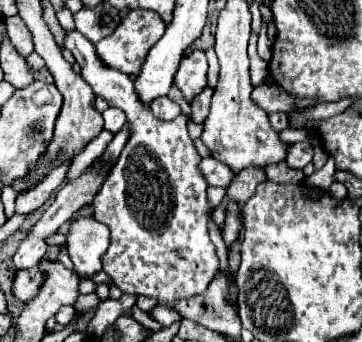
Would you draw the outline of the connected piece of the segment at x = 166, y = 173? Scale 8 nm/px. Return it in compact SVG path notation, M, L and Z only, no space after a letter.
M66 32L66 48L74 54L80 64L80 74L92 86L94 94L102 96L110 106L122 108L126 114L126 124L130 126L128 142L118 156L116 166L112 166L98 198L94 198L94 218L106 222L110 228L110 246L102 256L102 270L112 278L112 282L124 294L142 294L156 298L160 304L170 306L172 300L186 300L194 294L206 290L214 274L218 272L216 248L208 236L208 202L206 202L206 182L198 174L198 162L202 160L194 148L194 142L186 130L186 116L178 116L170 122L154 118L154 114L140 104L134 82L126 74L118 74L108 66L98 62L94 46L74 32Z

